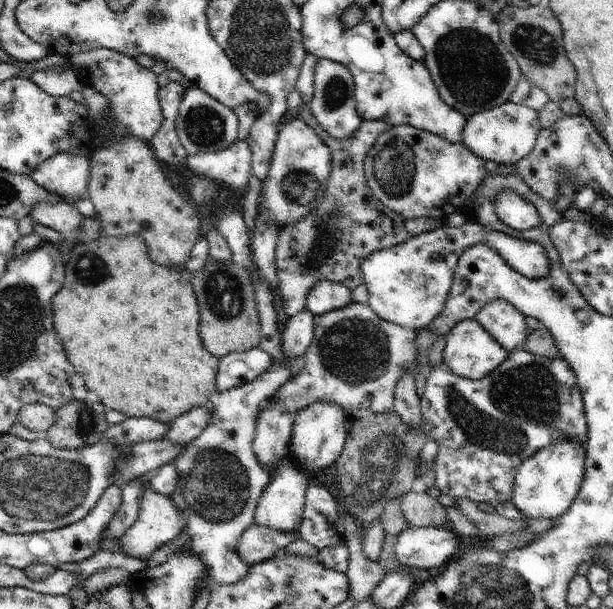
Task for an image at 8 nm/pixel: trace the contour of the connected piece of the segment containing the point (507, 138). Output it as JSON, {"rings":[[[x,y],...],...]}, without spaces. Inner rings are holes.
{"rings":[[[509,100],[495,109],[475,114],[467,119],[462,131],[463,142],[477,157],[503,165],[515,165],[528,156],[541,131],[539,111]]]}

